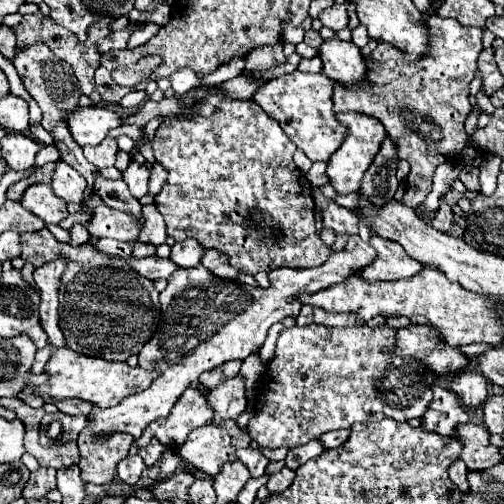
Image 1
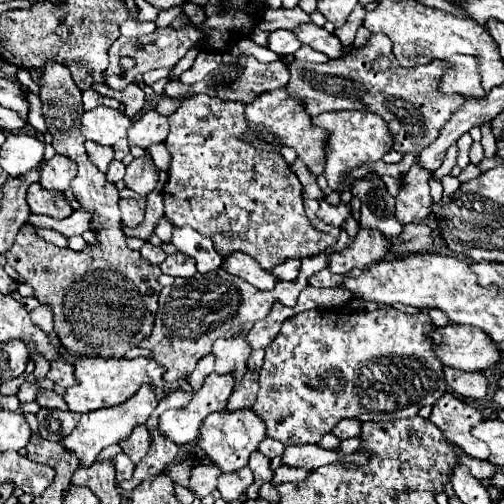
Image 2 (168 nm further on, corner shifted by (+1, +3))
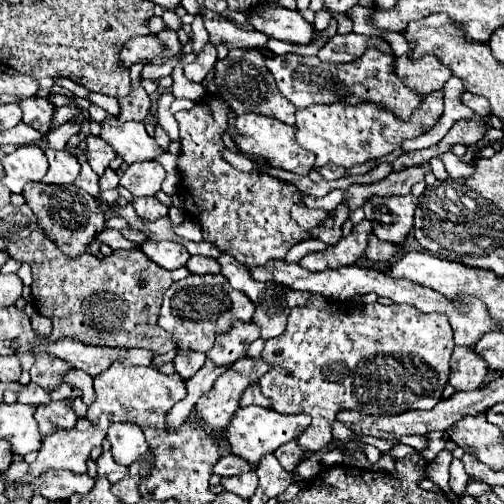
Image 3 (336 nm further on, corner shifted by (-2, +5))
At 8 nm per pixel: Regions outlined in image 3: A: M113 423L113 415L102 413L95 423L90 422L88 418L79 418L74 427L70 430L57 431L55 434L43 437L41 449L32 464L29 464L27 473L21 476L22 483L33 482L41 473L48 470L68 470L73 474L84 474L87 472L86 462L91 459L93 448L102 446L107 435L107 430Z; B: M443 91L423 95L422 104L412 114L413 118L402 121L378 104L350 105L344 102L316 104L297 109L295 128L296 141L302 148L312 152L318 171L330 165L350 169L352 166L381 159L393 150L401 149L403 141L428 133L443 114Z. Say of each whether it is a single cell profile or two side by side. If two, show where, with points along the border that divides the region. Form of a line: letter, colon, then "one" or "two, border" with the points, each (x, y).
A: one
B: one

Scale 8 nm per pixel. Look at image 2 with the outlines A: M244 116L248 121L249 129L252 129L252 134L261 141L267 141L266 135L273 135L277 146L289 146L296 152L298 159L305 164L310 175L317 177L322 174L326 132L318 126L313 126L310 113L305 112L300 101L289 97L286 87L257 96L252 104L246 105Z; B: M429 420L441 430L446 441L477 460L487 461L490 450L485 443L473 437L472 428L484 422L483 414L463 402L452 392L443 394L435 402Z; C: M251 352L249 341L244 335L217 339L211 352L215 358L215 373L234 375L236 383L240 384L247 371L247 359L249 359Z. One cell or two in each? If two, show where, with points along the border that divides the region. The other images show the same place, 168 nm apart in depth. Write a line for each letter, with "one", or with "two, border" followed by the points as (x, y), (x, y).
A: one
B: one
C: one

